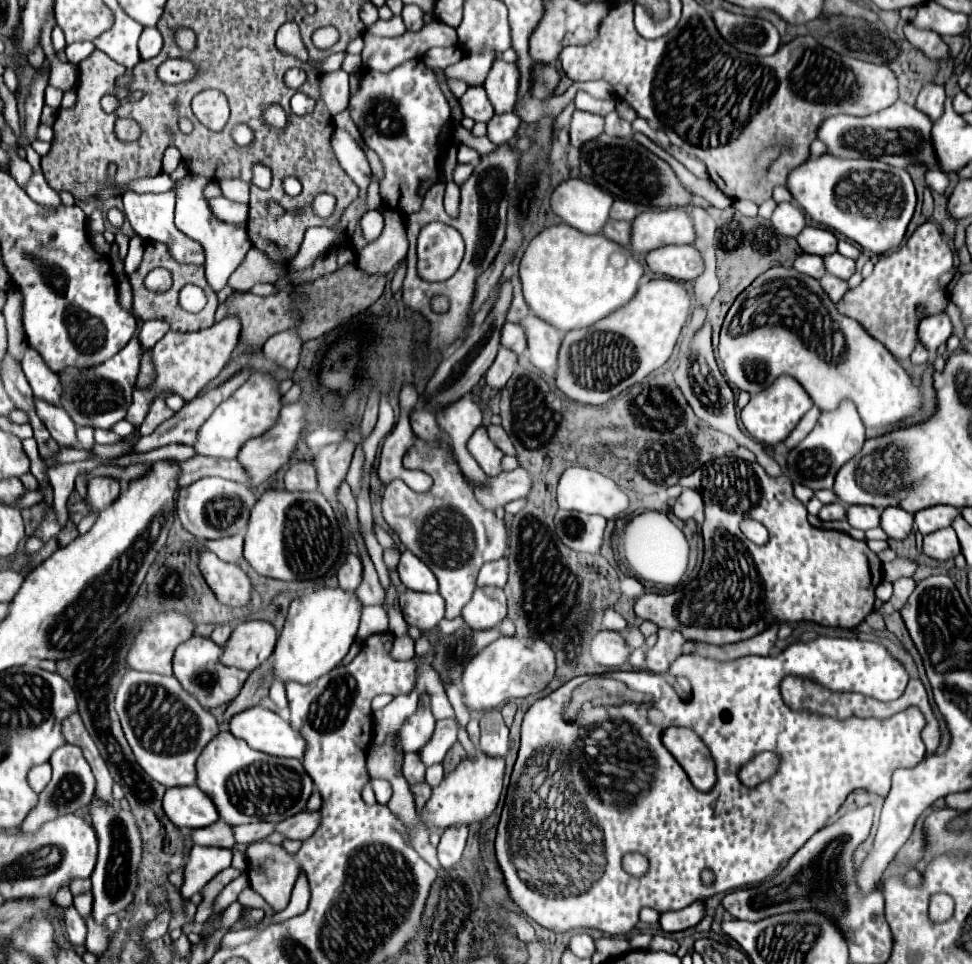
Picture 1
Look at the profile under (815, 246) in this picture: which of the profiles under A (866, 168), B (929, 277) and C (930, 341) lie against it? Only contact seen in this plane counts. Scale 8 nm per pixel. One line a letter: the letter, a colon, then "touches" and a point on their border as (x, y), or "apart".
A: touches (830, 230)
B: apart
C: apart

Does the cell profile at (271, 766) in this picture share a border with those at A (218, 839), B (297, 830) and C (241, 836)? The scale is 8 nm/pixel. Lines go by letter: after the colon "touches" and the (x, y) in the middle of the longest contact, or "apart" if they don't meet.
A: touches (225, 822)
B: touches (290, 817)
C: touches (253, 822)

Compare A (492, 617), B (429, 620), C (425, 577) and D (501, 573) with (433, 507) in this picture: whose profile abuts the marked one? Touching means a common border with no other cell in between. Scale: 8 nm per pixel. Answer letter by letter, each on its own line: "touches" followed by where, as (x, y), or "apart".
A: touches (467, 602)
B: touches (444, 603)
C: touches (426, 564)
D: touches (484, 565)

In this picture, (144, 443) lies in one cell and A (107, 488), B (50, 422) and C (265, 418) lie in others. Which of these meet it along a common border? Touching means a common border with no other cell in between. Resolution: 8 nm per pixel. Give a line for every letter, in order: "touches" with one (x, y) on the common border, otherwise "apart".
A: apart
B: apart
C: touches (217, 406)

